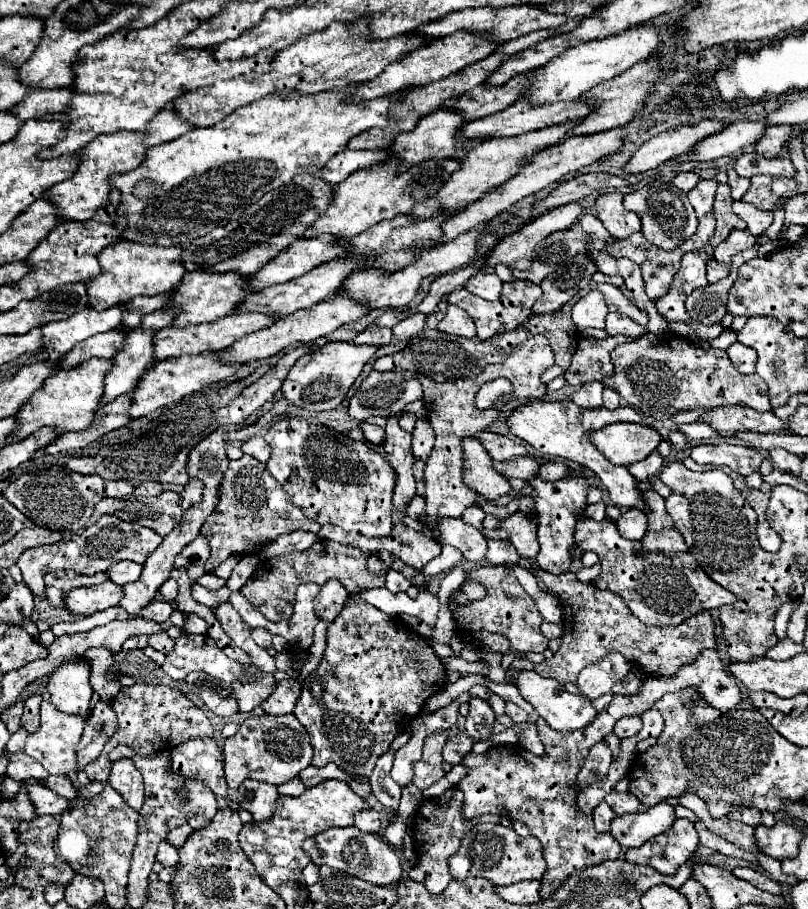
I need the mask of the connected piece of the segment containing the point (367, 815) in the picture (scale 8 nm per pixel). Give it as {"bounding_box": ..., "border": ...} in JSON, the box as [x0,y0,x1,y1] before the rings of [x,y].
{"bounding_box":[354,809,380,831],"border":[[[364,809],[362,813],[356,813],[354,817],[354,825],[360,829],[360,831],[380,831],[380,815],[378,811],[374,809]]]}

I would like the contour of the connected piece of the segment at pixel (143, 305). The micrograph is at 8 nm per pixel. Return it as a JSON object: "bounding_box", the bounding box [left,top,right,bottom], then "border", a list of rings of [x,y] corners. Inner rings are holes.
{"bounding_box":[122,293,170,329],"border":[[[160,293],[160,295],[154,295],[154,297],[134,297],[128,305],[126,305],[126,311],[124,311],[124,319],[122,319],[122,325],[128,327],[128,329],[134,329],[142,323],[142,317],[146,313],[154,313],[158,309],[162,309],[168,301],[170,301],[170,293]]]}

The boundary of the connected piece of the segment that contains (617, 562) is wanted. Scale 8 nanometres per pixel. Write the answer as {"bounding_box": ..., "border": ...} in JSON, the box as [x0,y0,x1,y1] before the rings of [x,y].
{"bounding_box":[574,519,736,625],"border":[[[578,519],[574,537],[582,551],[594,551],[600,557],[602,573],[594,579],[594,583],[600,589],[618,593],[626,601],[630,611],[646,625],[680,625],[700,609],[720,609],[722,605],[736,601],[734,593],[712,581],[690,553],[678,553],[672,557],[662,553],[638,555],[640,541],[620,537],[616,525],[606,519]]]}

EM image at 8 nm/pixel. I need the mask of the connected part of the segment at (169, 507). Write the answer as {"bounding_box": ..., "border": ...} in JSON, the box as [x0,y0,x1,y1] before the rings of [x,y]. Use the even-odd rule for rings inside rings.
{"bounding_box":[100,491,184,535],"border":[[[166,491],[158,497],[122,497],[122,499],[102,499],[100,507],[106,507],[106,513],[120,517],[122,521],[138,523],[154,529],[158,535],[168,535],[184,515],[184,509],[178,505],[180,495]]]}

